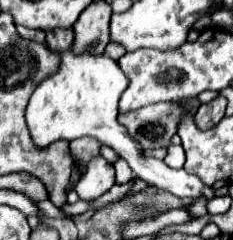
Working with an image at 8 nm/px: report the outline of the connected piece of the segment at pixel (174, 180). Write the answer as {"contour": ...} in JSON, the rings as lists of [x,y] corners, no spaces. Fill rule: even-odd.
{"contour":[[[72,49],[62,53],[60,71],[44,79],[30,97],[26,107],[26,123],[30,129],[32,143],[38,149],[46,149],[54,141],[74,141],[78,137],[94,137],[104,145],[112,147],[122,159],[128,161],[134,175],[156,185],[160,189],[170,191],[176,197],[186,199],[214,199],[214,189],[204,185],[196,175],[186,173],[184,169],[170,169],[164,161],[152,159],[144,155],[142,145],[128,135],[128,131],[116,121],[118,101],[122,91],[128,87],[128,79],[122,73],[120,65],[112,61],[108,55],[92,55],[82,53],[74,55]]]}

